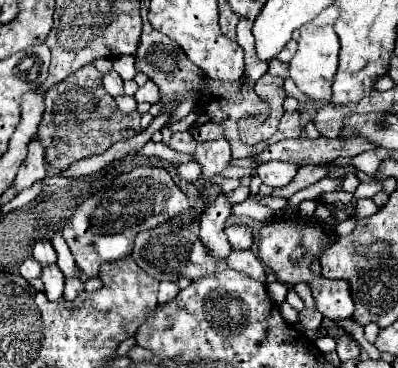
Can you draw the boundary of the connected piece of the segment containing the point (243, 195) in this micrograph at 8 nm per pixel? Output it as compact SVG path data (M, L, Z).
M239 186L237 189L227 193L228 201L232 204L238 204L245 201L251 195L249 187Z

